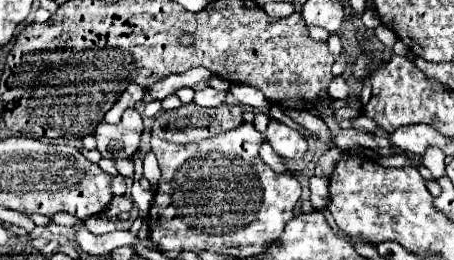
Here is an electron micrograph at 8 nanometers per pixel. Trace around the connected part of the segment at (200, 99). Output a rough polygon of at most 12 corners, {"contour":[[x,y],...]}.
{"contour":[[210,86],[194,94],[200,106],[216,106],[226,100],[226,92]]}

